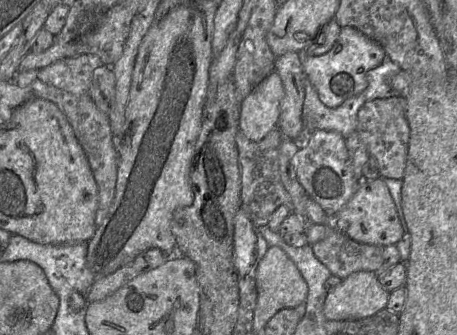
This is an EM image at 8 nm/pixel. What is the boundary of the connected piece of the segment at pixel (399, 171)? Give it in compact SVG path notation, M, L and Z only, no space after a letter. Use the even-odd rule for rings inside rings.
M393 96L365 102L358 111L357 132L369 156L376 159L379 177L402 180L406 166L410 128L405 115L406 101Z

